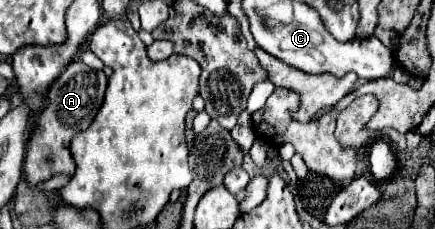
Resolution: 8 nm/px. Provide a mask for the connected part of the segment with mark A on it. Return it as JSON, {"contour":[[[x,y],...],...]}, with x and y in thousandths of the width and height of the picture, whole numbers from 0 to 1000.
{"contour":[[[170,266],[152,293],[129,371],[115,389],[115,459],[92,493],[87,555],[74,572],[74,607],[64,624],[60,782],[69,808],[106,790],[110,773],[124,773],[133,755],[170,755],[175,712],[161,677],[161,616],[175,581],[193,572],[216,528],[225,476],[234,467],[244,380],[248,336],[239,328],[239,310],[207,301],[189,266]]]}

